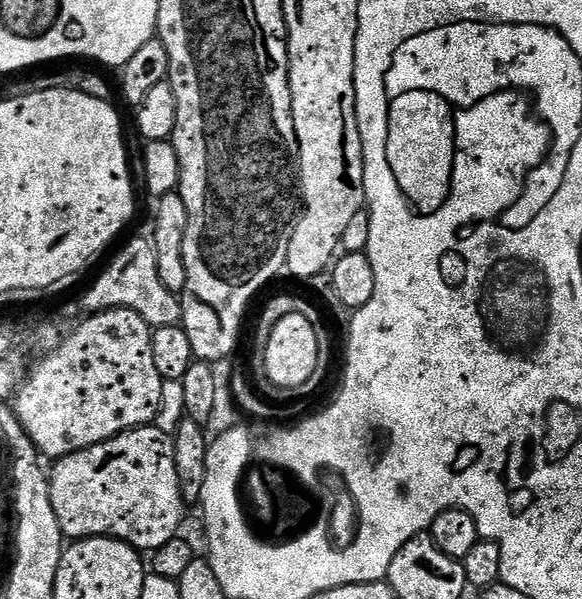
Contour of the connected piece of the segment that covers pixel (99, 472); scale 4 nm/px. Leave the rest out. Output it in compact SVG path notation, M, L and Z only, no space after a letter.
M131 428L112 440L63 456L54 461L53 467L55 469L49 472L51 500L64 537L77 541L109 536L112 540L125 541L140 553L150 554L180 535L179 523L183 520L185 501L179 494L175 442L160 428Z

